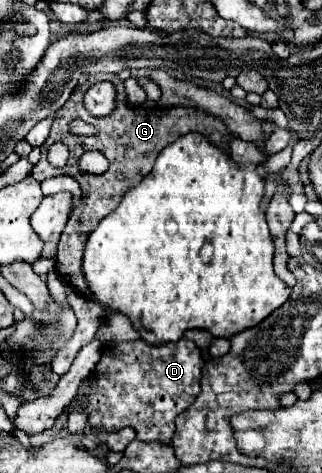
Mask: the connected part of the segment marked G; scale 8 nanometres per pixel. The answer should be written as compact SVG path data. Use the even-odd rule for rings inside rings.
M98 73L98 75L91 76L90 79L88 79L88 83L84 83L84 85L78 87L78 89L76 89L74 93L72 93L72 97L70 97L70 99L66 101L66 105L64 105L64 107L62 107L62 109L60 109L60 111L58 111L58 113L54 115L54 119L52 119L52 131L50 131L50 135L48 135L46 143L42 145L42 157L40 157L38 165L36 165L34 169L32 169L32 177L34 177L34 179L36 179L38 183L42 183L44 179L50 179L50 177L56 177L56 175L70 175L70 177L78 179L78 183L80 183L80 187L82 187L82 191L84 191L84 197L86 197L86 203L84 203L84 207L82 207L82 215L80 215L80 225L82 225L82 227L80 227L80 231L82 231L84 235L90 235L90 233L92 233L92 231L94 231L94 229L98 227L98 223L100 223L100 221L102 221L104 217L108 217L108 215L110 215L110 213L112 213L112 211L114 211L114 209L118 207L116 199L122 199L122 197L124 197L124 195L126 195L126 193L128 193L128 191L130 191L132 187L136 187L136 185L138 185L138 183L140 183L140 181L142 181L142 179L144 179L144 177L146 177L146 175L148 175L148 173L152 171L152 167L154 167L154 161L156 161L158 153L160 153L160 151L162 151L162 149L164 149L166 145L174 143L174 141L176 141L176 139L178 139L180 135L186 135L186 133L202 133L202 135L204 135L204 137L206 137L206 139L208 139L208 141L210 141L210 143L212 143L214 147L222 149L224 153L228 153L228 151L230 151L230 141L232 141L232 139L236 137L234 133L230 133L230 131L226 129L226 125L224 125L224 121L222 121L222 119L218 119L218 117L214 117L214 115L208 115L208 113L202 113L200 109L194 109L194 107L168 107L168 109L166 109L166 107L158 107L158 105L156 105L156 107L152 107L152 109L144 109L144 107L140 107L140 105L130 105L130 103L128 103L128 99L126 99L126 91L124 91L124 83L120 81L120 77L118 77L118 75L106 75L106 73ZM100 79L102 79L102 81L104 81L104 79L108 79L108 81L112 81L112 83L114 83L114 87L116 87L116 91L118 91L118 105L116 105L116 109L114 109L114 113L112 113L110 117L104 117L104 119L94 119L94 117L88 117L88 111L84 109L84 103L82 103L82 99L80 99L80 97L82 97L82 95L86 93L86 90L88 89L88 87L90 87L90 85L92 85L92 83L96 83L96 81L100 81ZM76 117L78 117L78 119L82 119L82 121L86 121L86 123L90 123L90 125L94 125L94 127L98 127L98 131L100 131L100 133L98 133L96 137L76 137L76 135L70 135L70 131L68 131L68 125L70 125L70 121L72 121L72 119L76 119ZM54 139L56 139L56 141L62 141L62 143L66 143L66 145L68 145L68 149L70 149L70 159L68 159L66 167L62 167L62 169L54 169L54 167L50 167L50 165L48 165L48 161L46 161L46 153L48 153L48 147L50 147L50 145L54 143ZM92 149L100 151L100 153L102 153L102 155L106 155L106 159L110 161L110 169L108 169L108 171L106 171L104 175L98 175L98 177L90 177L90 175L84 175L84 173L80 173L80 171L78 171L78 159L82 157L82 153L86 153L86 151L92 151Z

